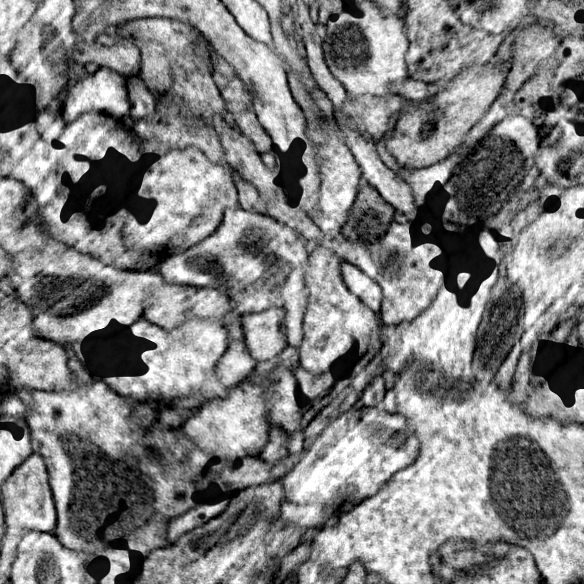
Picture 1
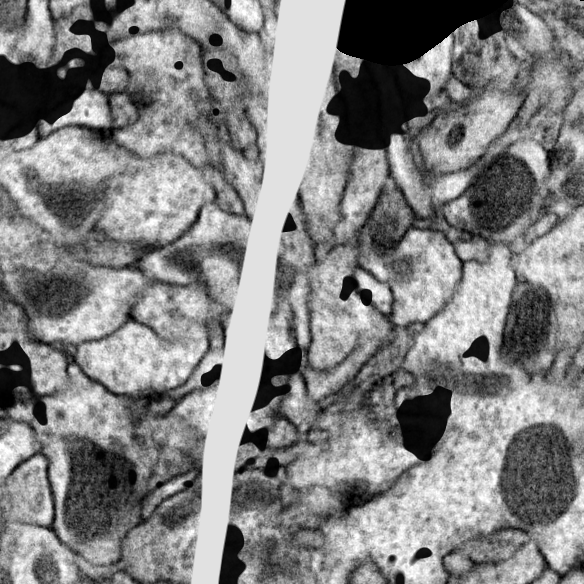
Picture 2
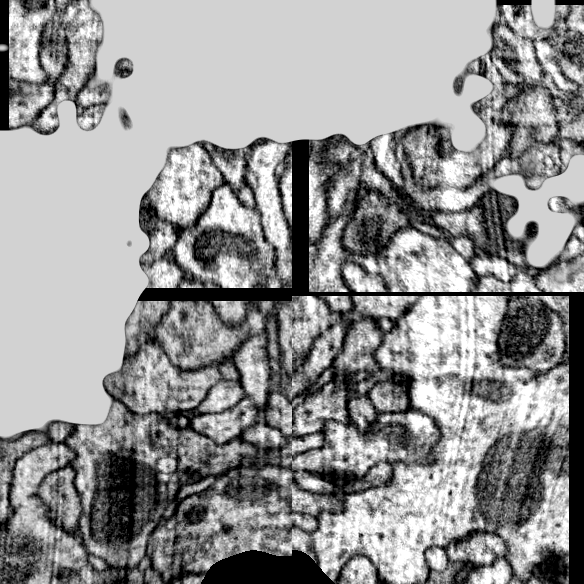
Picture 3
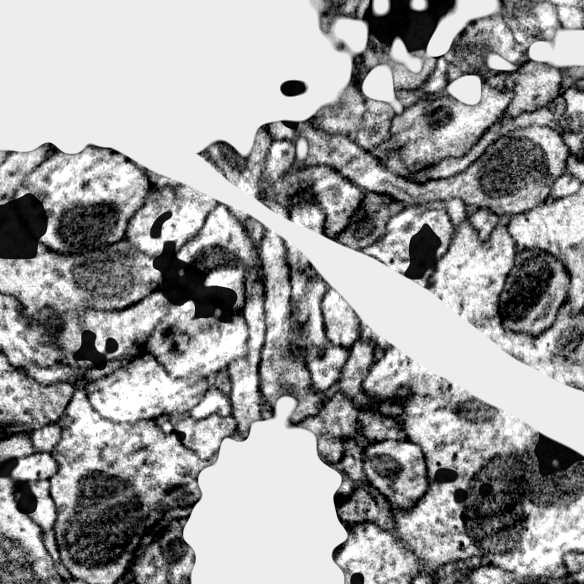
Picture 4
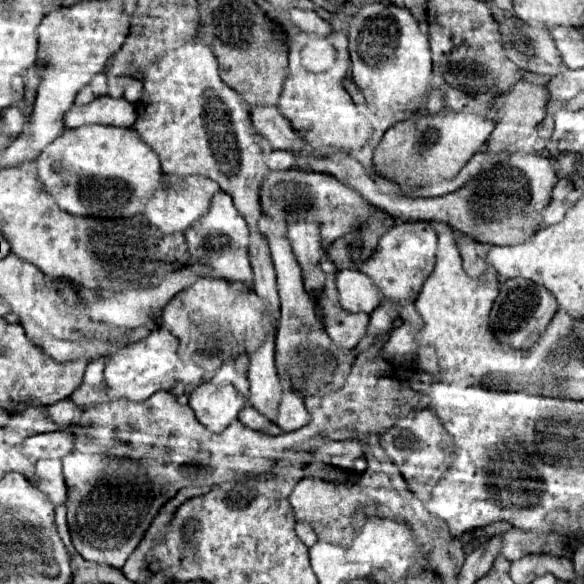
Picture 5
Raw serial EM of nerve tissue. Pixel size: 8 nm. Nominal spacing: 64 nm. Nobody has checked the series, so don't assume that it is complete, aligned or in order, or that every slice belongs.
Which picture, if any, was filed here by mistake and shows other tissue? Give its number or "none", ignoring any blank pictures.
none

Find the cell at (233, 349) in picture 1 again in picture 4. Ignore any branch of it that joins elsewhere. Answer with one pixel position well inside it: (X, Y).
(214, 403)

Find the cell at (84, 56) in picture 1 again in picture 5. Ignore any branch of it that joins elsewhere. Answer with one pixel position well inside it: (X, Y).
(135, 90)

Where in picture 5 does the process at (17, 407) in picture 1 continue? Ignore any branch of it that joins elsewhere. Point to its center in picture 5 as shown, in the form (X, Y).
(66, 414)

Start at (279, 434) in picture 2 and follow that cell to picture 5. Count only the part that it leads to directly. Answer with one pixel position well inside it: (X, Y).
(249, 415)

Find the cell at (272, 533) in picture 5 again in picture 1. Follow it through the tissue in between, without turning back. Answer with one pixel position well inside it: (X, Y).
(226, 569)

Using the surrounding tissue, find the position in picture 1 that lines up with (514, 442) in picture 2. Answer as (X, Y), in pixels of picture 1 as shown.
(495, 453)

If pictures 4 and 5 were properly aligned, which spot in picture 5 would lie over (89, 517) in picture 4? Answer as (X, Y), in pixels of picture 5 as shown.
(100, 497)

